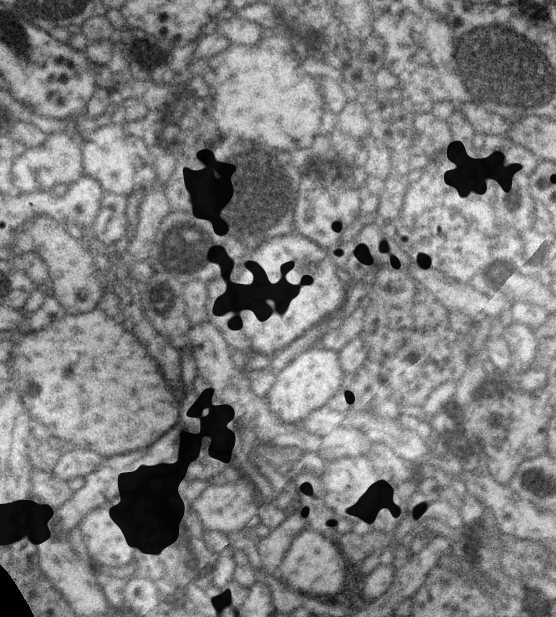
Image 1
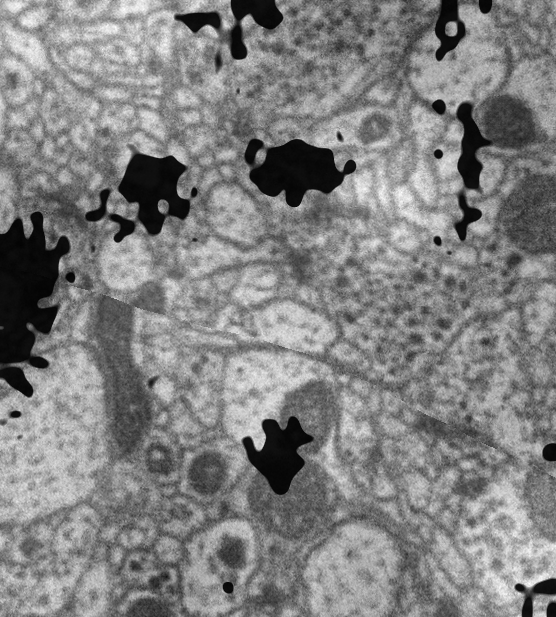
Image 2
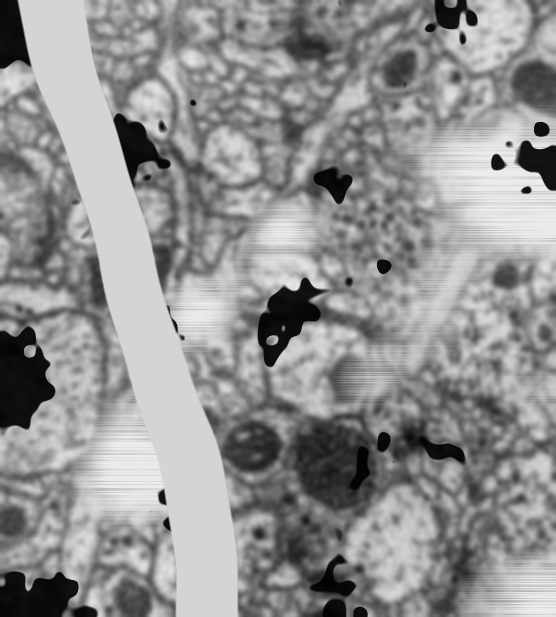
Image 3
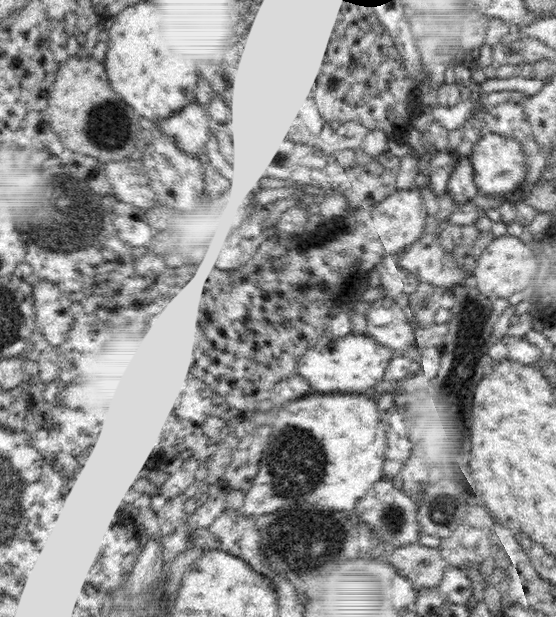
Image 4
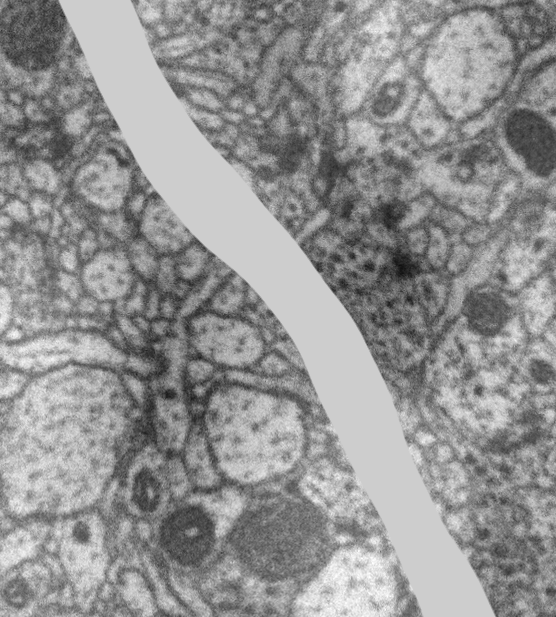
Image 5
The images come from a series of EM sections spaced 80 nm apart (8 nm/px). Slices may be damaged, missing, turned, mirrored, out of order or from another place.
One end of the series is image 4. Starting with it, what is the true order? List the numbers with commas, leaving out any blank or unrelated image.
4, 2, 3, 1, 5

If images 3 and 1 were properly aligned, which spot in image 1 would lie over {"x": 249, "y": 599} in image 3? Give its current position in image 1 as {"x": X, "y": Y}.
{"x": 110, "y": 121}

